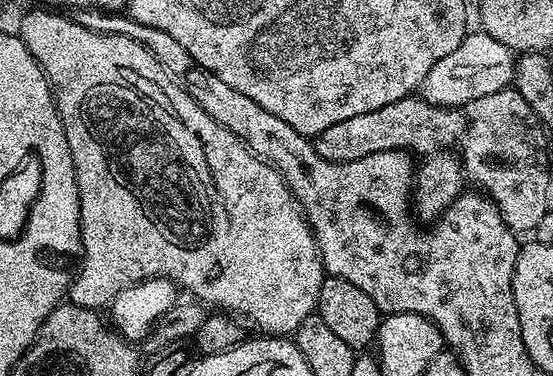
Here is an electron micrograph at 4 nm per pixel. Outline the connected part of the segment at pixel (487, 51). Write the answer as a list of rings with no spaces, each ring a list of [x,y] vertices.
[[[481,30],[471,31],[452,54],[432,66],[420,89],[421,99],[441,108],[459,108],[476,98],[484,98],[484,94],[496,94],[496,90],[513,85],[515,59],[515,53],[504,42],[496,42],[496,38]]]

